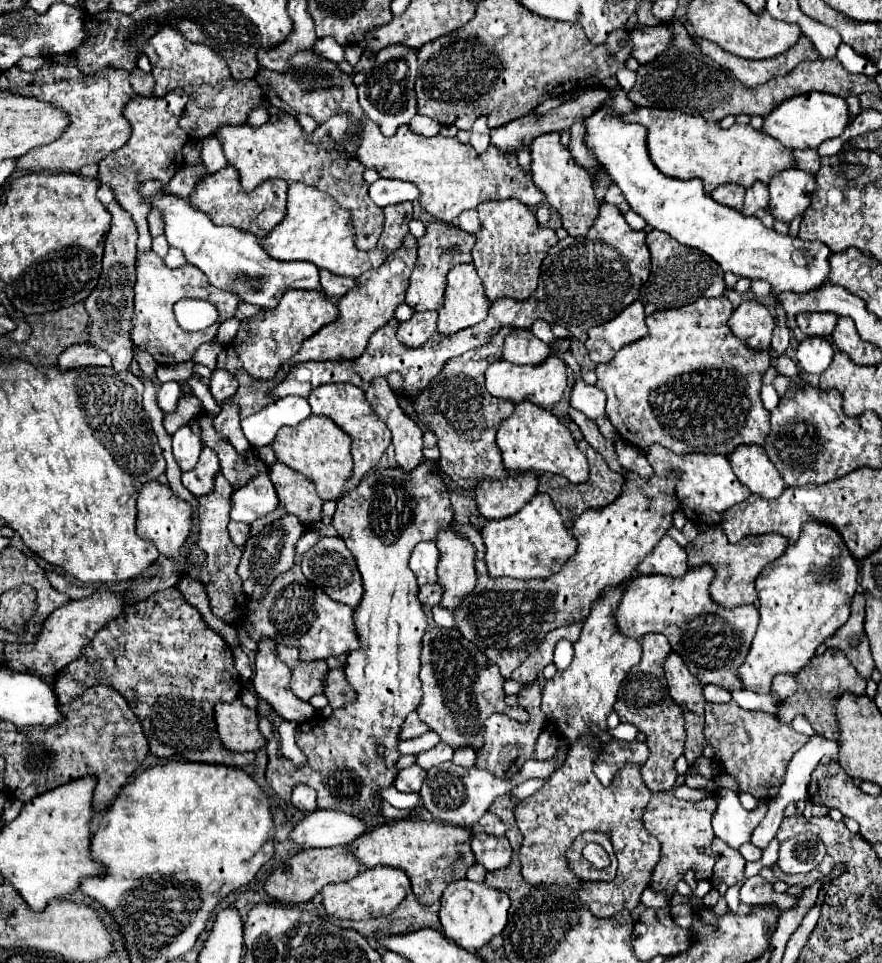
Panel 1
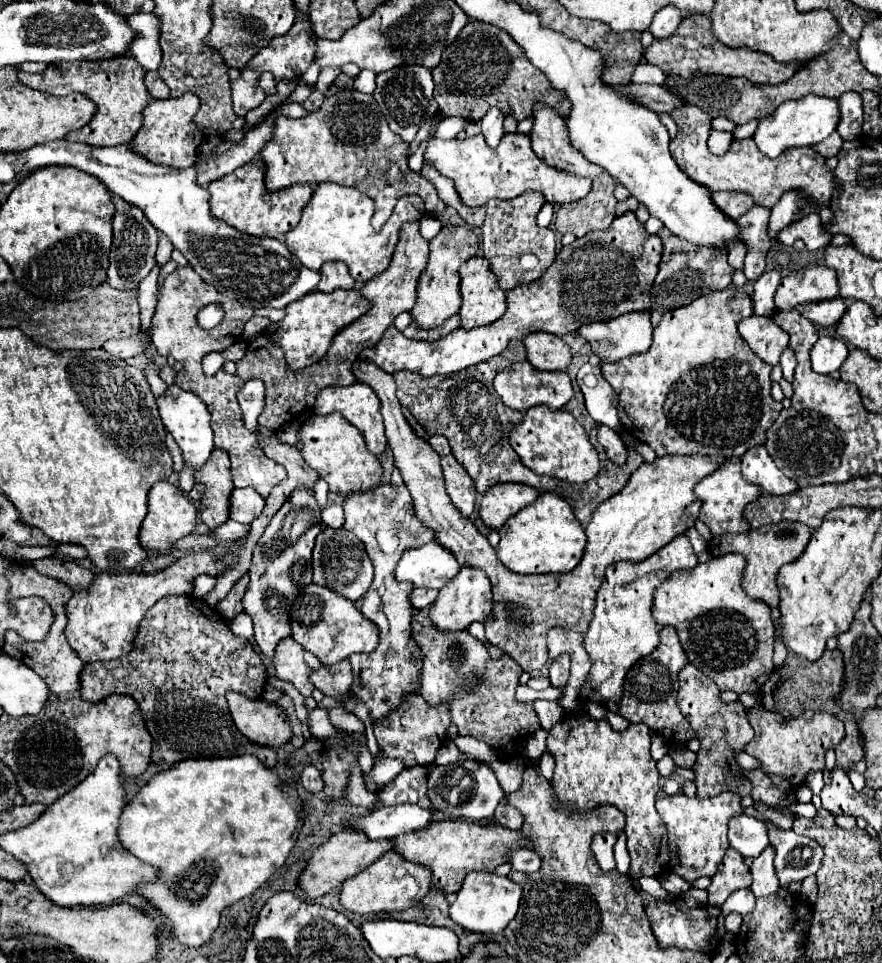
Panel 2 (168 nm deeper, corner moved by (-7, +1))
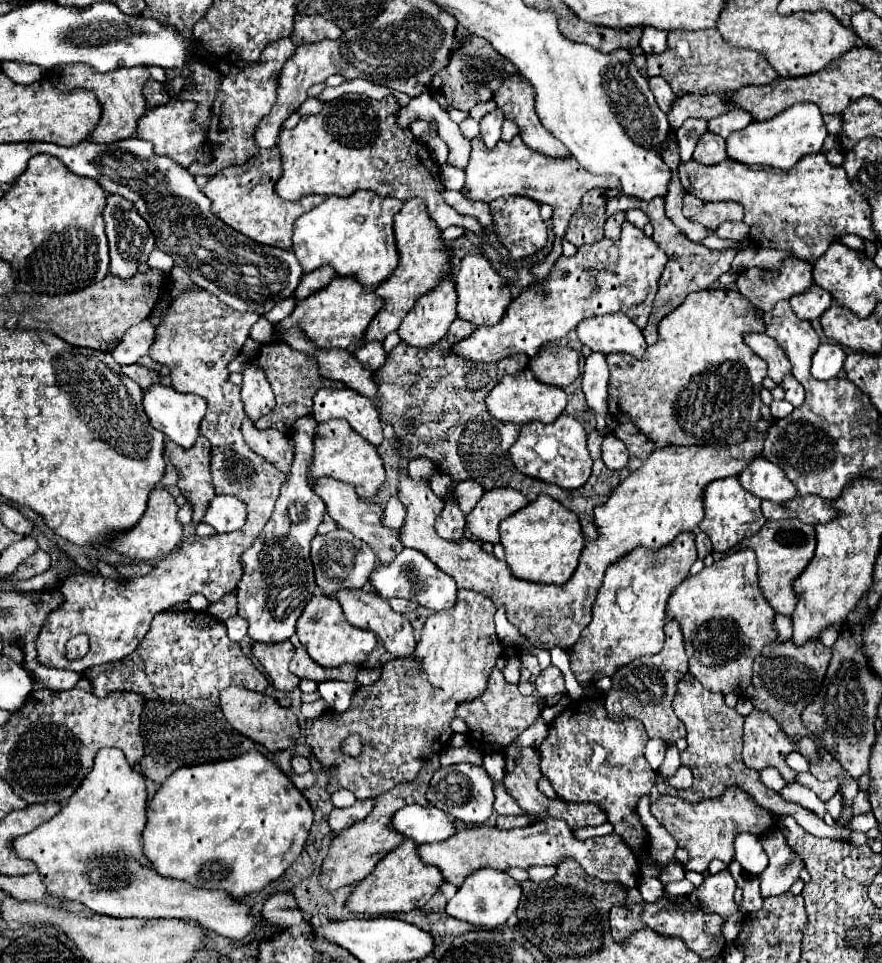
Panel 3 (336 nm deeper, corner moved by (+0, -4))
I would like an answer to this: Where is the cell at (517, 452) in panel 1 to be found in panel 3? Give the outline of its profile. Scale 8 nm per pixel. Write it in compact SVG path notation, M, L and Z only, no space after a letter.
M560 415L554 423L528 423L520 429L518 441L510 447L514 467L528 477L554 483L564 489L582 487L592 471L592 459L586 449L586 431L582 423L570 415Z

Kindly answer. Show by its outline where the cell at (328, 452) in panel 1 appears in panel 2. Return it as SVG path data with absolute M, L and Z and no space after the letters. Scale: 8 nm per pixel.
M339 412L327 414L327 416L311 416L305 420L305 424L299 430L301 440L301 456L303 460L319 472L319 476L329 484L331 492L337 492L341 496L349 496L355 492L365 492L369 488L375 488L381 482L383 470L379 460L367 450L365 440L357 428L353 428Z

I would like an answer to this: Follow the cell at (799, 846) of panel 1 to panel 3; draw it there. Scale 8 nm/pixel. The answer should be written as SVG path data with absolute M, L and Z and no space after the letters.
M780 829L764 833L762 845L770 859L766 871L762 875L758 875L760 895L766 899L766 897L786 893L792 887L792 883L798 879L798 873L804 865L798 859L798 855L786 845Z

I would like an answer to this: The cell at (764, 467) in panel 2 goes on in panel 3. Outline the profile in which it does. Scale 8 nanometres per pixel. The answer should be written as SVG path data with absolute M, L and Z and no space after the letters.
M756 457L740 475L740 485L760 499L774 503L786 503L798 495L794 483L782 473L782 467L770 463L764 457Z

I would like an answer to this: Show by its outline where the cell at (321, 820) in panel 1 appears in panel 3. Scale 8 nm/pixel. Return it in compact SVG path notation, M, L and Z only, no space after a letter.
M434 805L402 807L392 817L392 827L396 831L400 831L404 837L414 839L418 845L434 843L434 841L446 841L458 831L454 821L450 819L450 815L436 809Z

